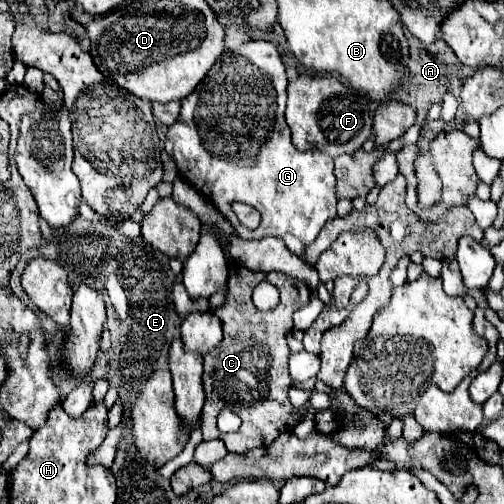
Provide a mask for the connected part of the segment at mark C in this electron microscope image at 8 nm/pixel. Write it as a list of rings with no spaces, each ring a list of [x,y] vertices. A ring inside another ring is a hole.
[[[240,264],[228,268],[228,296],[214,314],[224,324],[224,340],[204,356],[204,392],[206,404],[202,410],[204,440],[222,440],[228,452],[244,454],[256,446],[268,446],[278,434],[292,430],[298,422],[294,406],[288,400],[288,354],[286,334],[292,332],[292,314],[308,304],[310,290],[302,280],[290,278],[282,272],[252,272]],[[258,282],[270,282],[280,290],[280,302],[272,310],[258,310],[252,302],[252,290]],[[222,408],[230,408],[242,418],[242,426],[234,434],[222,434],[216,428],[216,416]]]

